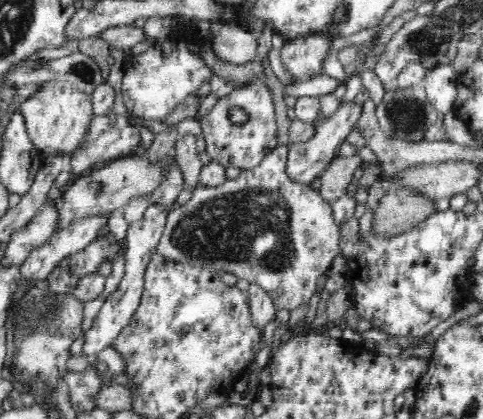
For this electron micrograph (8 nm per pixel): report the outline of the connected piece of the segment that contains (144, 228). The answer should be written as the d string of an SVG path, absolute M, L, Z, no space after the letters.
M151 204L147 207L139 222L135 222L135 224L129 226L127 230L127 245L129 245L129 250L125 254L124 276L119 282L117 289L106 298L100 311L94 318L92 327L83 333L85 340L82 350L83 354L87 357L94 359L96 354L103 352L107 346L113 345L119 333L133 318L142 295L147 266L149 266L151 257L155 254L157 243L161 238L162 230L166 223L166 214L167 210L163 206Z

